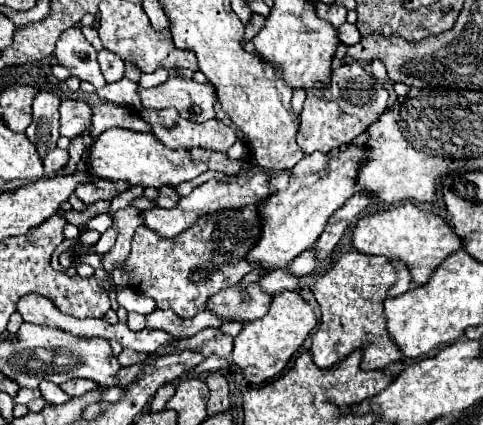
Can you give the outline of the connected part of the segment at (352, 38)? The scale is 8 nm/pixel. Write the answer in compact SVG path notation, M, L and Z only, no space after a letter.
M344 23L344 25L338 27L338 37L340 37L340 41L346 43L346 45L360 43L360 39L362 39L362 35L360 35L358 29L356 29L356 25L350 25L350 23Z

